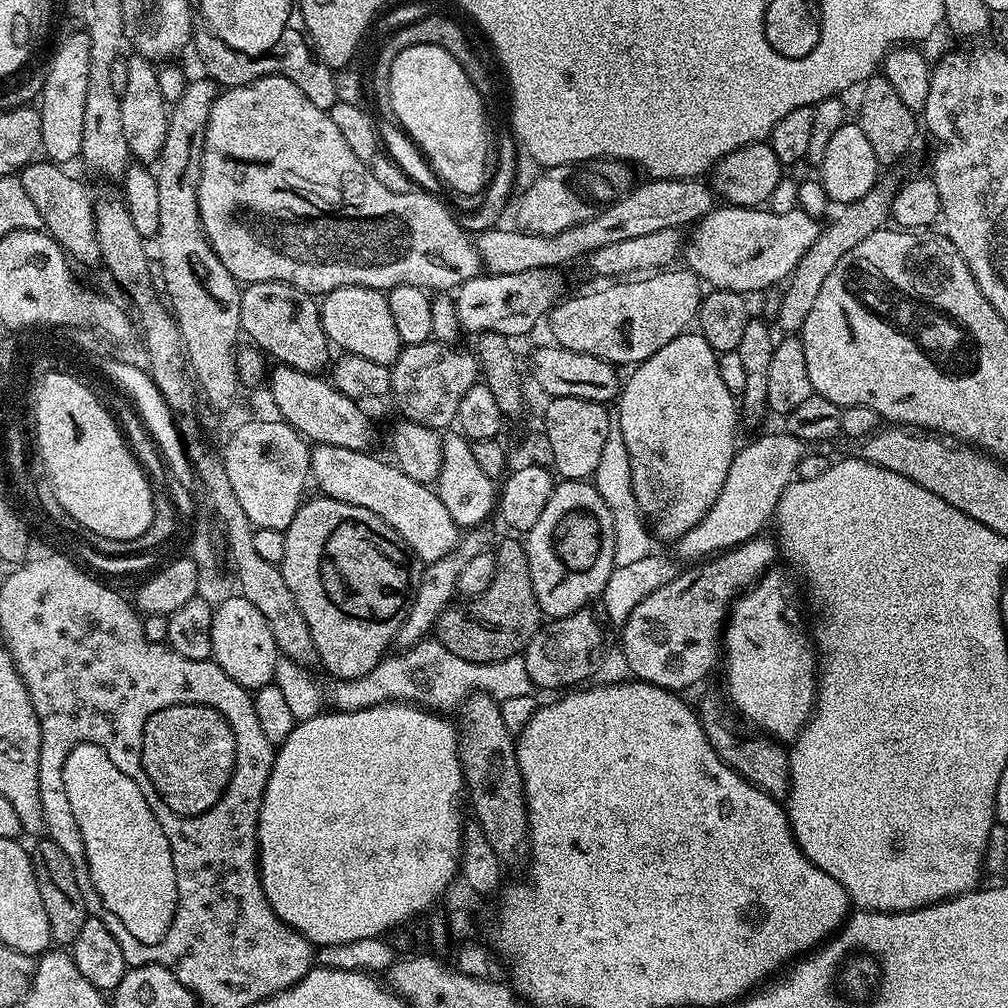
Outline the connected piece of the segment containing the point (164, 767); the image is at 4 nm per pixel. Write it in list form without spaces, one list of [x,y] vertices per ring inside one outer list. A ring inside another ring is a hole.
[[[205,704],[163,707],[147,719],[143,727],[140,764],[148,781],[169,810],[180,816],[200,816],[220,800],[236,765],[236,739],[229,724],[216,708]]]

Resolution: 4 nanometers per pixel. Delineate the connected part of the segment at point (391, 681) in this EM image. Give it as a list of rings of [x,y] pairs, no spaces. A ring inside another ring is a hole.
[[[435,638],[419,640],[413,648],[406,648],[397,651],[397,653],[397,656],[385,655],[378,662],[378,666],[374,670],[370,670],[370,674],[362,674],[362,678],[336,680],[332,688],[332,700],[336,703],[333,705],[341,712],[353,712],[379,704],[403,702],[405,704],[418,704],[421,708],[439,710],[441,713],[448,714],[451,713],[451,708],[452,711],[459,709],[460,705],[473,692],[485,692],[496,700],[507,702],[507,700],[522,699],[528,691],[533,691],[534,688],[530,674],[526,674],[524,657],[520,654],[489,664],[472,664],[466,658],[458,658],[458,654],[450,654],[450,650],[446,650],[446,646],[442,646],[442,642]]]

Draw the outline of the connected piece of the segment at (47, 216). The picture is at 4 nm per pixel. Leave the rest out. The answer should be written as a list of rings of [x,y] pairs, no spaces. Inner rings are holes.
[[[35,160],[21,169],[18,175],[42,216],[45,231],[64,250],[65,255],[78,266],[98,266],[101,263],[101,250],[95,226],[93,197],[89,196],[87,188],[78,179],[66,172],[53,161]]]

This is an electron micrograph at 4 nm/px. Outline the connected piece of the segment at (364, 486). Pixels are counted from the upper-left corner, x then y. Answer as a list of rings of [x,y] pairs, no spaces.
[[[312,444],[310,448],[312,454],[312,467],[310,469],[311,479],[316,480],[320,487],[319,491],[328,496],[331,500],[346,502],[350,506],[362,506],[378,518],[382,518],[408,544],[408,550],[417,561],[427,562],[437,560],[446,554],[450,554],[456,548],[458,539],[458,525],[454,518],[450,518],[450,510],[442,506],[442,498],[429,485],[414,482],[414,478],[406,478],[402,470],[396,467],[395,463],[379,460],[376,456],[371,456],[371,451],[350,450],[346,446],[334,446],[333,444]]]

